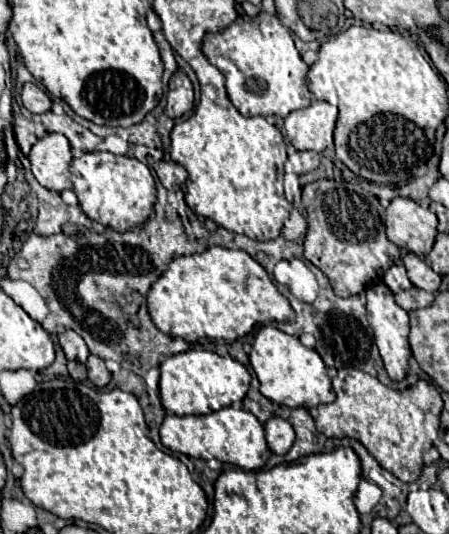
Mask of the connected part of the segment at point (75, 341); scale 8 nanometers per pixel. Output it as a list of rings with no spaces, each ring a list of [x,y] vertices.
[[[65,330],[59,334],[59,344],[67,356],[67,360],[77,360],[77,362],[87,362],[87,356],[89,356],[89,350],[87,350],[87,344],[85,340],[73,332],[73,330]]]

